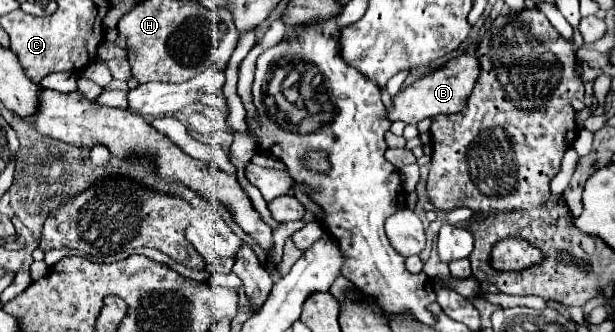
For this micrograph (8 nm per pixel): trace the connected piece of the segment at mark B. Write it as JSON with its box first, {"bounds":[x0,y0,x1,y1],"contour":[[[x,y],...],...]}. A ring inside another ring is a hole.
{"bounds":[389,52,479,124],"contour":[[[467,52],[463,56],[457,56],[449,60],[443,68],[419,78],[405,90],[393,96],[393,108],[389,110],[389,120],[403,120],[405,124],[417,124],[423,118],[431,118],[437,114],[455,114],[461,112],[467,106],[467,98],[471,96],[471,90],[479,78],[479,60],[475,52]]]}

